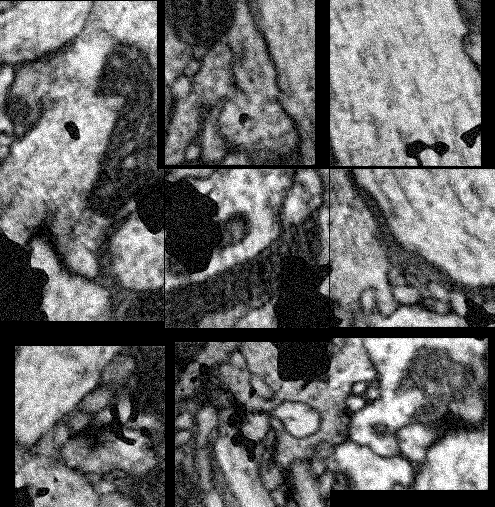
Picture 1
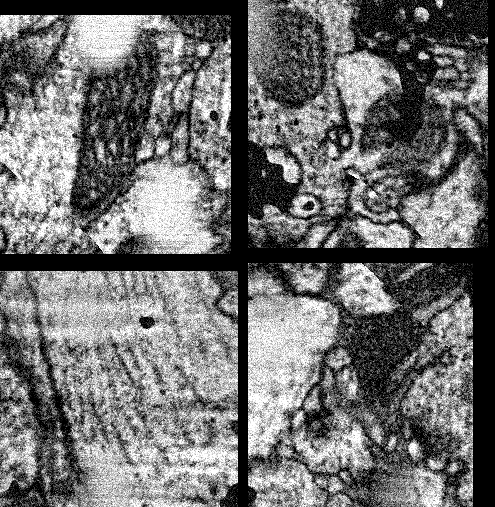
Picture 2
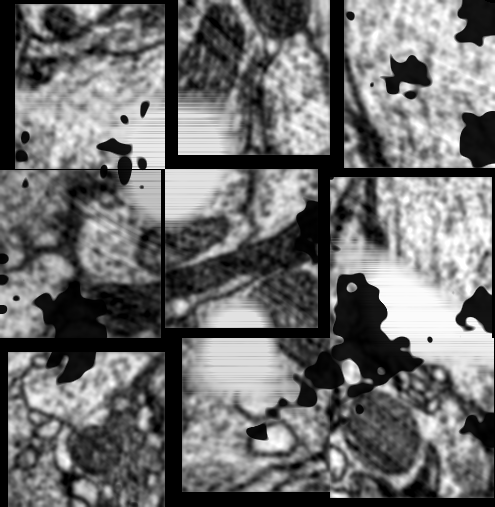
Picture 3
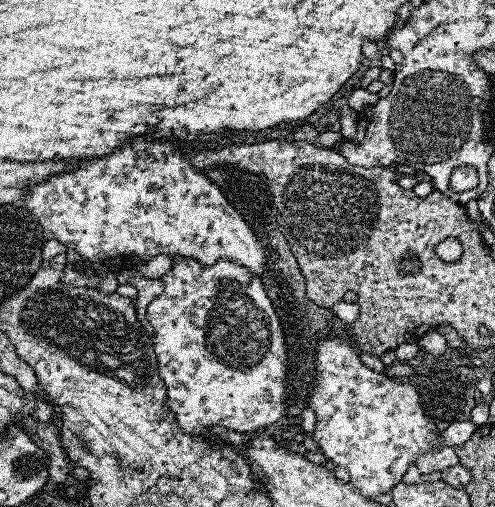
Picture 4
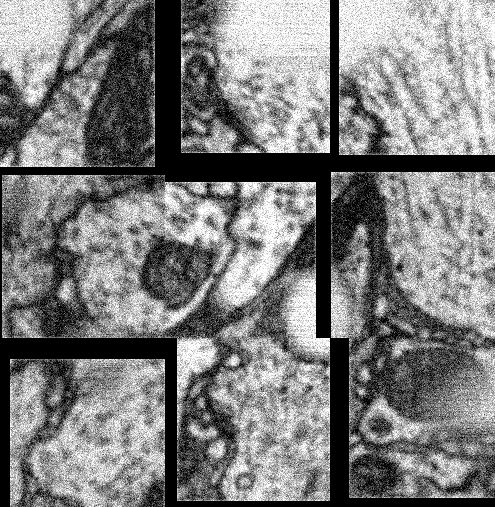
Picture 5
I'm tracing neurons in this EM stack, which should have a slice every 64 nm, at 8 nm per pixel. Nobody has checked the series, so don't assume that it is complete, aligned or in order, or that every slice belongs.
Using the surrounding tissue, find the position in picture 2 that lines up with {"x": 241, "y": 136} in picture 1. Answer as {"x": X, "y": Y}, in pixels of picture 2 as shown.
{"x": 208, "y": 141}

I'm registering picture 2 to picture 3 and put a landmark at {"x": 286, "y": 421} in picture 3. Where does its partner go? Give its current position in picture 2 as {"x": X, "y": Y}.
{"x": 309, "y": 187}

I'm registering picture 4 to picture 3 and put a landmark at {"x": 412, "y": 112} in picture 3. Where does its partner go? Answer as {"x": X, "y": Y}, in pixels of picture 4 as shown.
{"x": 104, "y": 111}

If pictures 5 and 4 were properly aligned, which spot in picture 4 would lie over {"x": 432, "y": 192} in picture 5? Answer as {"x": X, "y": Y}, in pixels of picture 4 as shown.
{"x": 213, "y": 71}

